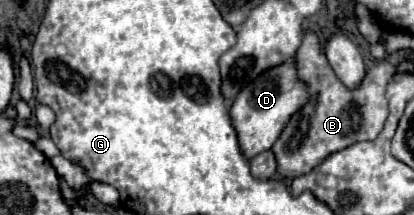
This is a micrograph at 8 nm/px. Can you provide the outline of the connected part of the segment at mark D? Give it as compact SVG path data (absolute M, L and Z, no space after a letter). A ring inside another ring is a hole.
M294 60L284 62L276 68L270 68L268 72L258 76L252 84L248 84L238 94L238 98L234 100L234 104L230 108L232 126L236 128L236 134L240 140L240 150L244 152L244 158L252 160L260 152L270 150L272 144L276 142L276 138L280 136L280 132L284 130L286 122L290 120L290 116L294 112L298 112L308 98L310 98L310 94L308 94L306 84L296 78Z

